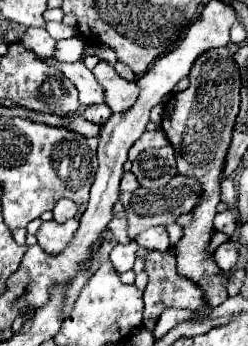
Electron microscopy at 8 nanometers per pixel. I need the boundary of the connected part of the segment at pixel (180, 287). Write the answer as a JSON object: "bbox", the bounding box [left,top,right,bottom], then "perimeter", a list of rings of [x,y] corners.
{"bbox":[143,252,206,329],"perimeter":[[[148,252],[146,254],[146,264],[144,270],[148,274],[148,286],[143,293],[144,310],[143,310],[143,325],[146,328],[153,329],[159,319],[159,316],[166,308],[188,308],[188,310],[202,310],[202,306],[206,306],[204,302],[204,292],[202,288],[184,278],[182,274],[178,274],[176,270],[176,256],[168,252]]]}

